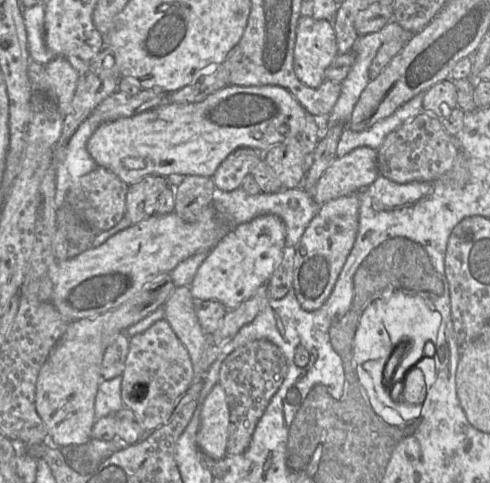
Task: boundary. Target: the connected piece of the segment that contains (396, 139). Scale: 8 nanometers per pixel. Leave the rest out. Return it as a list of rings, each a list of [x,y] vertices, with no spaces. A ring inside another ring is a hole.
[[[427,111],[389,133],[377,149],[379,174],[399,184],[439,180],[446,185],[464,185],[470,177],[469,159],[460,140],[445,130],[441,118]]]

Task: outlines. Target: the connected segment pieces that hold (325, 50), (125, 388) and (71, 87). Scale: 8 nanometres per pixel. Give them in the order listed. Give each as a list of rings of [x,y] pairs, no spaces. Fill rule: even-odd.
[[[301,16],[293,61],[298,80],[307,87],[319,87],[326,80],[326,69],[338,54],[332,21]]]
[[[165,319],[153,323],[140,334],[129,337],[129,352],[121,375],[121,399],[132,410],[141,426],[150,433],[173,415],[180,399],[195,380],[187,349]]]
[[[55,57],[44,65],[31,62],[28,77],[35,91],[50,97],[63,115],[69,112],[79,73],[63,57]]]

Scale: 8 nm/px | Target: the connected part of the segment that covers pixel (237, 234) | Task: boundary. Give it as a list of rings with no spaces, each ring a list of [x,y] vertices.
[[[265,214],[249,222],[232,226],[209,251],[190,284],[195,301],[217,301],[227,310],[238,307],[254,292],[267,284],[281,263],[286,247],[286,226],[277,216]]]

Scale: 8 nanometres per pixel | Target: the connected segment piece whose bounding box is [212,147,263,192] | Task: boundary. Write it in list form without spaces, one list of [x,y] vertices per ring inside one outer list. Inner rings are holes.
[[[247,147],[233,151],[219,165],[212,176],[215,186],[223,191],[233,191],[241,187],[243,179],[262,159],[261,152]]]

